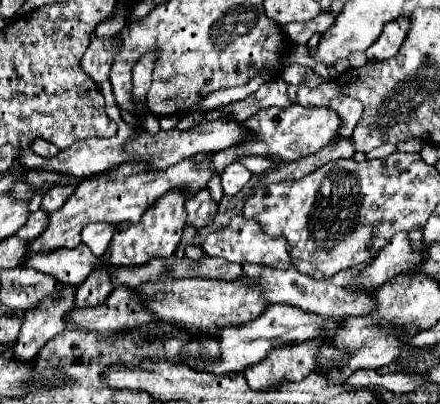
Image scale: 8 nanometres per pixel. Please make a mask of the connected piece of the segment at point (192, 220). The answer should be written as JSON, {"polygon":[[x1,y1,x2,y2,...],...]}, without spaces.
{"polygon":[[201,191,197,199,189,199,189,203,185,203,185,209,187,209,187,225,197,229,209,225,217,213,217,205,213,203,209,191]]}

